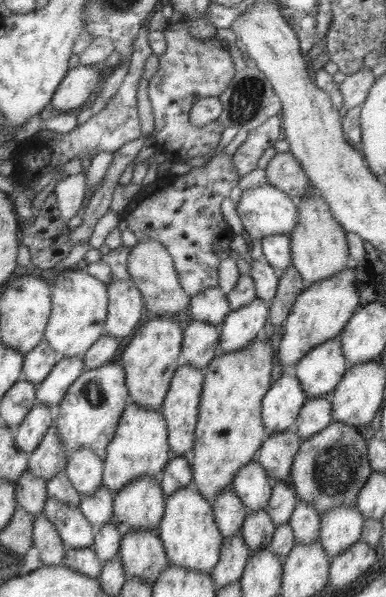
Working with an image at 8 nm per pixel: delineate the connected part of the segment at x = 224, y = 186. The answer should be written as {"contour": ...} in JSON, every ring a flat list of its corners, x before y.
{"contour":[[224,149,214,159,182,175,163,174,144,185,130,200,119,218,138,241,157,240,172,257,180,288,189,297,202,290,217,287,220,254,228,251,235,234,220,214,220,201,228,197,231,188,238,184,239,174,231,156]]}

